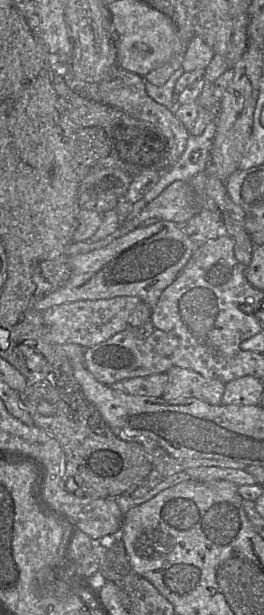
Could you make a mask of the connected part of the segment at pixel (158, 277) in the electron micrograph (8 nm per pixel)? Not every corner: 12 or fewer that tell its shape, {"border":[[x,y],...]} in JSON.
{"border":[[178,223],[70,256],[39,300],[139,297],[153,309],[198,247]]}

